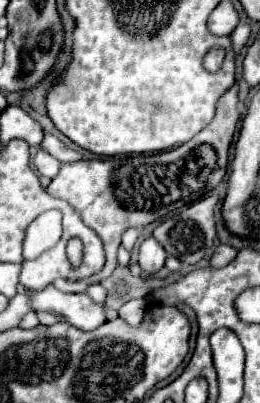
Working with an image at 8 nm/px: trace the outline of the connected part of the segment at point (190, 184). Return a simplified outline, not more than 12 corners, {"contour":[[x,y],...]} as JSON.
{"contour":[[238,83],[170,153],[64,163],[48,193],[104,243],[84,293],[116,269],[120,235],[200,201],[226,173]]}

